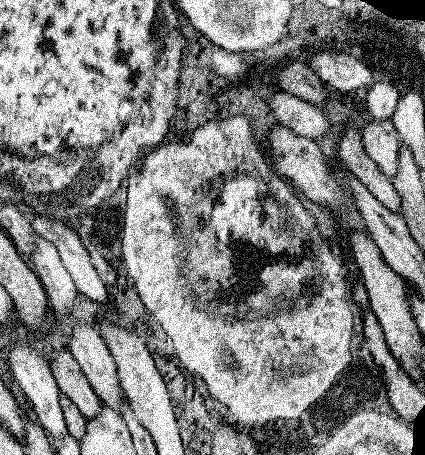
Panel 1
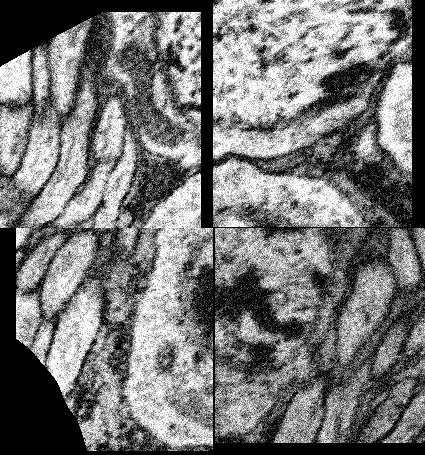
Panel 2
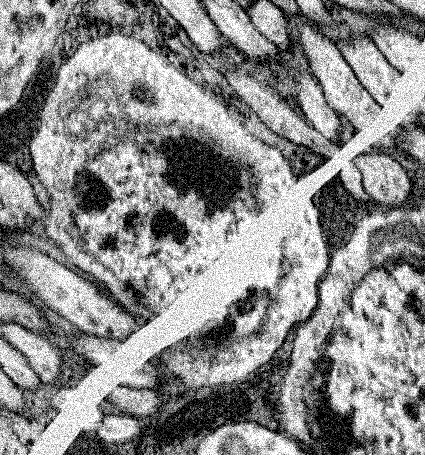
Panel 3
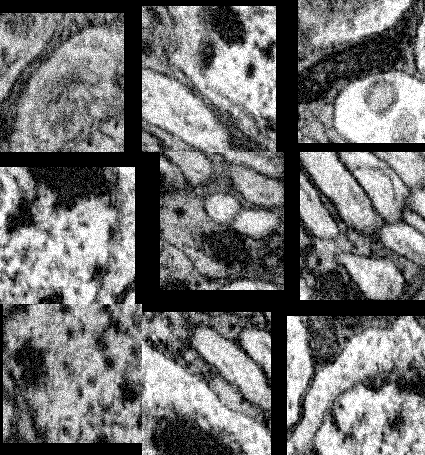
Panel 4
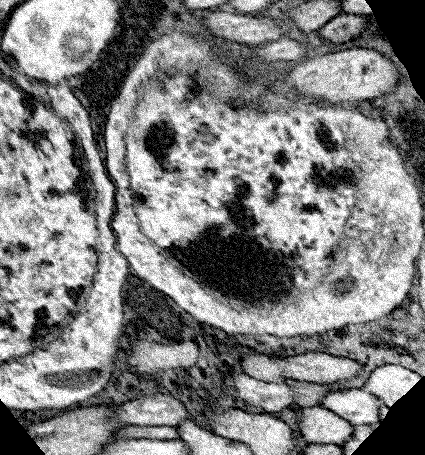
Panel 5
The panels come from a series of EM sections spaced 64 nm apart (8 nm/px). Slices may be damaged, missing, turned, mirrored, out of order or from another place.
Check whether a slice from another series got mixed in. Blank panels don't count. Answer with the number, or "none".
none

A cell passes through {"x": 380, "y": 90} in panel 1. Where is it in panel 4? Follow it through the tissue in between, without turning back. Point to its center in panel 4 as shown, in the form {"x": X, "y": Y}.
{"x": 223, "y": 208}

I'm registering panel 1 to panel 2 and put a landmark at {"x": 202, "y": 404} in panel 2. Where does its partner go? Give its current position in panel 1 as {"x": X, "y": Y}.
{"x": 292, "y": 369}

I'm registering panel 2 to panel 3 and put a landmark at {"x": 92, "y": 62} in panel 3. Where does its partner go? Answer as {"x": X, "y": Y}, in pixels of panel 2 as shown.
{"x": 157, "y": 423}

